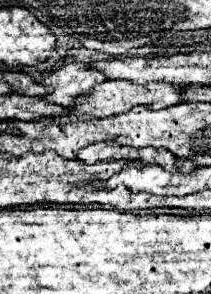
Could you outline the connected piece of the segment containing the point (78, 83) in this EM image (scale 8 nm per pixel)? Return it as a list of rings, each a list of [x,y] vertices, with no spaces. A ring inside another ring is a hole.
[[[69,63],[53,69],[39,83],[45,87],[51,87],[51,93],[43,97],[45,101],[61,107],[69,107],[75,101],[75,97],[89,95],[93,87],[97,83],[103,83],[105,79],[107,77],[101,71],[93,71],[93,69],[87,69],[85,65]]]

